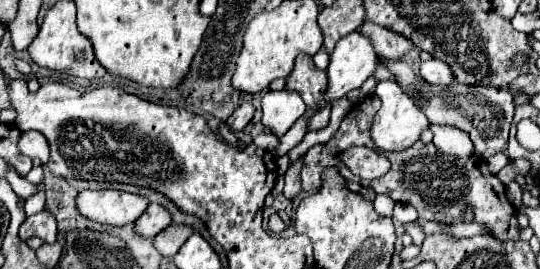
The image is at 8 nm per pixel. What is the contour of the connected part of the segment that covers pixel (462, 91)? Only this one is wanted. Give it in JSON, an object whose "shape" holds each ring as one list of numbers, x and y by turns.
{"shape":[[423,83,423,85,425,85,423,93,427,93,425,97,429,99,423,105,423,113,427,115,427,119,431,123,453,125,453,127,459,127,465,133,469,133,469,137,475,145,475,153,479,157,487,159,487,157,507,149,509,125,513,119,513,99,507,89,475,87,475,85,471,87,471,85,459,85,459,83,453,83,451,87,437,87,437,85,429,85,429,83]]}

